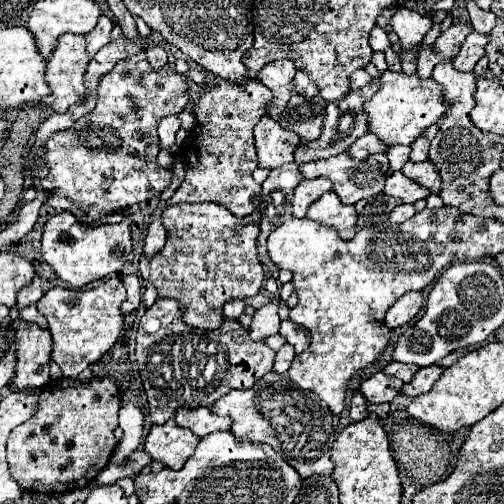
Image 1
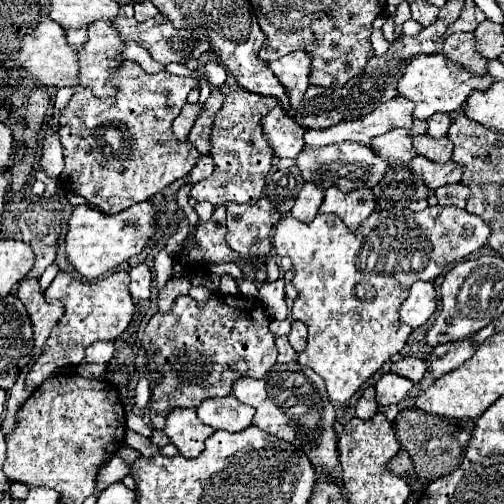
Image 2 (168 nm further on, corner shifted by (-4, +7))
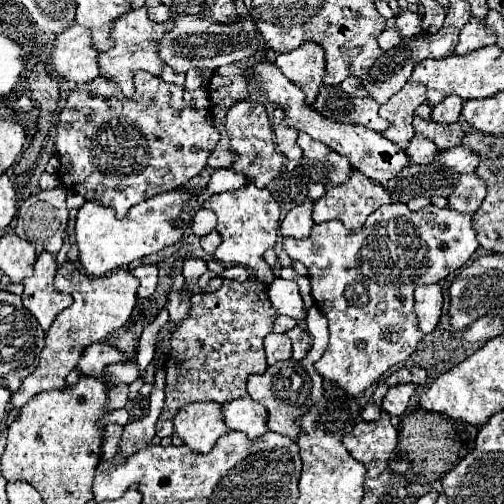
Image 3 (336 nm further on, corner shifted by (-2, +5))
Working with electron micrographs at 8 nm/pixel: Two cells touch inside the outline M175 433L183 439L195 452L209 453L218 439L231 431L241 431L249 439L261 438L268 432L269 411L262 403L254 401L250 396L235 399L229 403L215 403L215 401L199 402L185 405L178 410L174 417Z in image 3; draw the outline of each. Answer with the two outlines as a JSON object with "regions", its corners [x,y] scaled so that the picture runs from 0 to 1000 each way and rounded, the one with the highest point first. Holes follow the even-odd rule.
{"regions":[[[[496,786],[440,802],[442,831],[458,855],[478,855],[494,871],[532,857],[534,815]]],[[[427,796],[367,804],[343,837],[363,879],[397,899],[415,899],[433,871],[456,857],[442,831],[440,802]]]]}

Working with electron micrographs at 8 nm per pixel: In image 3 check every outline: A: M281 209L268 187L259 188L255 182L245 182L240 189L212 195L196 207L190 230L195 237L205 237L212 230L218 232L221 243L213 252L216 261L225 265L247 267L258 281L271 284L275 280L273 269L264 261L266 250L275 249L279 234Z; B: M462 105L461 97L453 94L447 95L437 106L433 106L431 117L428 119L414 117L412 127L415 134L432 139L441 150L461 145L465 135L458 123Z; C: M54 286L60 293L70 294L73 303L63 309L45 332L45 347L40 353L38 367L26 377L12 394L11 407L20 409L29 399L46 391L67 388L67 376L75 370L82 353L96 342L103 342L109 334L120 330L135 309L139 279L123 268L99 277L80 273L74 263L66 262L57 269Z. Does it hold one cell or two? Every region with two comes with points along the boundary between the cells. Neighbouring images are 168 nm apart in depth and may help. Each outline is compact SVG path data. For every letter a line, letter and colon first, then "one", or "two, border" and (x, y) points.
A: two, border (197, 207), (209, 208), (213, 212), (216, 217), (215, 229)
B: two, border (430, 118), (438, 122), (457, 122)
C: one

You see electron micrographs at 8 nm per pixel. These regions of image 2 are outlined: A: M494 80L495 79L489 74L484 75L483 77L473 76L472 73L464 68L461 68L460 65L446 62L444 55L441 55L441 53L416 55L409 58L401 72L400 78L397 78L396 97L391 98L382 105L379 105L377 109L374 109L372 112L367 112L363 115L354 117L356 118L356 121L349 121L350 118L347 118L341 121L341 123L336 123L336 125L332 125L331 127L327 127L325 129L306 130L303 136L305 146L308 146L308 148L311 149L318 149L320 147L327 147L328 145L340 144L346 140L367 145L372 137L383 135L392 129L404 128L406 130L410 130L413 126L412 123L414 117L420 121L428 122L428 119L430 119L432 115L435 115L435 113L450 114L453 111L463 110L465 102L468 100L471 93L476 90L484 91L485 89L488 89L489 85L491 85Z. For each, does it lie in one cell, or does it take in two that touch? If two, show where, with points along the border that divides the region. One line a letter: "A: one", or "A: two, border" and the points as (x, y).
A: two, border (397, 96), (403, 96), (412, 102), (414, 105), (412, 109), (413, 117)

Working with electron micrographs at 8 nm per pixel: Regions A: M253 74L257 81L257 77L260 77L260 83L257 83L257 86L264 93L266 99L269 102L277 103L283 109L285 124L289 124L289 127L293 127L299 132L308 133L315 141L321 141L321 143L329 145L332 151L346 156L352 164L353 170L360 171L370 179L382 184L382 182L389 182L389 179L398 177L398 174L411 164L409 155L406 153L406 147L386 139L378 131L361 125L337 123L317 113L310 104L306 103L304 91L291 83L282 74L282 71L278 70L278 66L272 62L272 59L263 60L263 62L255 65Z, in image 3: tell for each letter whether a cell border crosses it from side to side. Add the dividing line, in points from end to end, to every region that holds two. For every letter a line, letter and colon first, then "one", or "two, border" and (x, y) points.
A: one

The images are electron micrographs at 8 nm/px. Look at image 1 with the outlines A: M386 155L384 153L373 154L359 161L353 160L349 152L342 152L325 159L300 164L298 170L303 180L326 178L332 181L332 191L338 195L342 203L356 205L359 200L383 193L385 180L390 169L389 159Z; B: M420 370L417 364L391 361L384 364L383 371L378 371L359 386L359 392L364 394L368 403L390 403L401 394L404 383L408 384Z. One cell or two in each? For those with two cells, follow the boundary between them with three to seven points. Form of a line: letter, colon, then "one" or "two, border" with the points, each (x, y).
A: one
B: two, border (382, 371), (389, 375), (396, 375), (405, 382)

